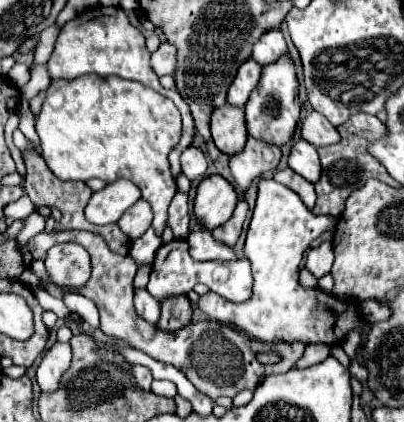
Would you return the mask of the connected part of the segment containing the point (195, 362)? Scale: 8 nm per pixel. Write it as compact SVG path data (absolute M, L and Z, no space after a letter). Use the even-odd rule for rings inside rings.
M77 230L41 232L27 246L21 248L25 266L29 270L33 270L43 280L45 290L57 298L63 294L63 288L51 284L43 262L45 262L47 250L59 242L77 242L91 254L91 278L83 288L79 288L79 294L87 296L89 300L93 300L97 304L99 314L101 314L101 330L117 340L129 342L133 348L149 354L151 358L155 358L159 362L173 364L191 380L191 384L199 392L209 396L213 402L219 396L233 398L235 394L239 394L245 388L249 388L249 390L257 388L259 378L263 380L263 376L265 376L265 366L255 360L257 352L279 352L283 356L283 360L279 364L267 368L267 374L271 374L273 368L275 368L275 374L287 372L303 356L303 350L307 344L301 344L301 342L265 344L265 342L253 340L249 336L243 336L239 330L235 330L231 326L223 326L223 324L211 322L211 320L191 322L185 328L179 328L177 332L161 332L155 324L141 320L141 316L137 316L137 312L135 312L135 306L133 306L133 278L137 272L135 260L131 256L121 256L121 254L111 252L101 236L91 234L91 232L83 232L83 230L81 232L77 232Z

